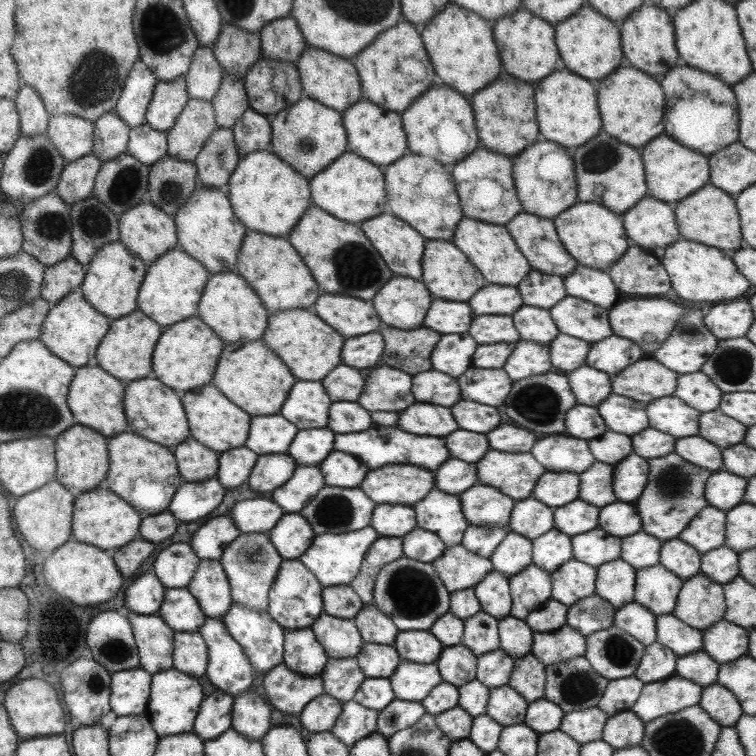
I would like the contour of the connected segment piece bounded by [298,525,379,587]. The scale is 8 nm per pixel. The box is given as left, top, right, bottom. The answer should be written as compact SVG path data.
M371 525L351 532L321 533L313 537L311 544L298 560L322 587L348 585L359 572L366 550L378 536Z

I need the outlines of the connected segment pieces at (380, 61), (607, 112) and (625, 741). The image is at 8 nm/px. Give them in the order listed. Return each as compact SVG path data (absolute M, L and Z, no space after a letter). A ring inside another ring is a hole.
M401 18L397 21L397 24L381 32L373 39L373 42L370 42L365 48L361 49L361 52L351 58L351 63L353 63L353 67L357 69L357 75L359 75L361 93L365 94L367 101L371 101L371 103L384 109L402 113L419 95L430 86L433 86L436 76L419 34L409 24L409 21ZM411 58L419 60L425 66L427 80L411 80L409 75L403 75L397 69L399 60L411 60Z
M622 64L594 84L601 129L605 134L639 150L663 133L665 99L658 79L629 64Z
M630 710L608 717L602 731L602 738L610 748L621 750L639 746L644 734L644 722L637 719Z

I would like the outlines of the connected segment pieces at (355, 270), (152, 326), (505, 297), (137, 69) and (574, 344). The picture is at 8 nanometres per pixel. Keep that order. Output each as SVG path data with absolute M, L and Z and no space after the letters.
M309 205L293 230L285 238L295 248L301 261L311 270L321 293L353 296L371 301L378 289L393 275L375 248L364 236L359 224L351 224L329 215L315 205Z
M134 309L130 314L109 322L109 330L99 341L92 361L124 384L146 378L152 371L152 352L160 333L161 328L155 321Z
M487 284L469 298L467 304L473 316L512 316L522 306L522 299L516 287Z
M141 59L135 60L125 76L121 94L112 108L129 129L144 123L145 110L157 79Z
M557 334L549 343L548 351L551 366L561 371L573 371L580 368L585 362L587 350L590 343L567 336L566 334Z

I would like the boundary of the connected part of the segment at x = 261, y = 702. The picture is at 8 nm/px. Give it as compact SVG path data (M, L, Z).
M250 686L232 698L231 729L244 738L259 742L271 728L270 710L271 706L262 696L262 692Z

